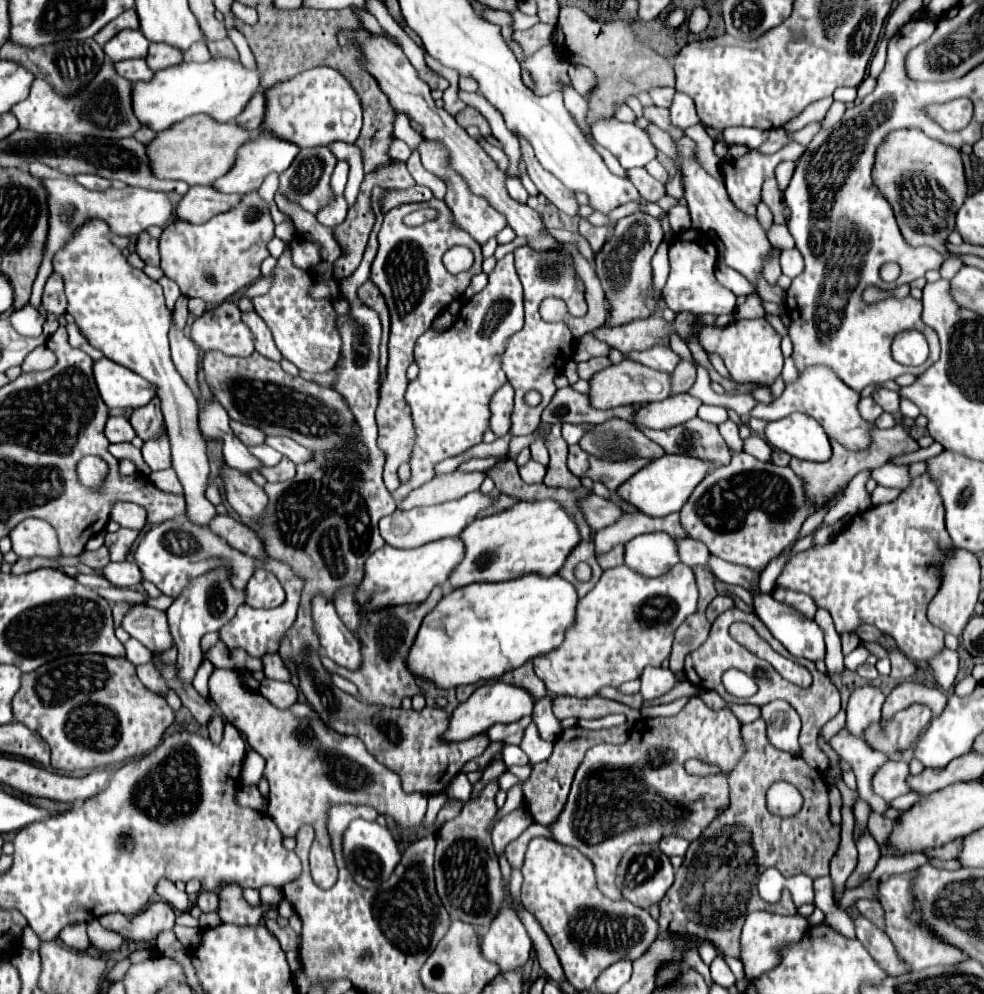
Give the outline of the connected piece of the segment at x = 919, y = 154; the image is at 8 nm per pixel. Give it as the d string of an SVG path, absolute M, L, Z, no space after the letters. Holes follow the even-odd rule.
M901 129L891 131L887 139L877 149L875 165L873 165L873 183L881 191L881 195L889 201L889 205L895 211L897 225L909 245L929 245L935 247L939 253L949 257L949 251L943 247L947 241L947 235L955 229L955 213L963 205L967 197L967 185L963 177L963 163L961 155L955 147L949 147L945 143L939 143L937 139L927 137L921 129ZM937 185L945 195L937 195Z

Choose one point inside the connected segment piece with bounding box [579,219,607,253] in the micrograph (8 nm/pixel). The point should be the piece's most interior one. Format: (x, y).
(595, 235)

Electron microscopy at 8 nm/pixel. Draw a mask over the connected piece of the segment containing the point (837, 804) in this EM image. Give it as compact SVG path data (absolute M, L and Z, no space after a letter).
M829 789L829 791L831 791L829 793L829 799L831 799L831 811L829 811L831 821L837 827L841 827L841 795L839 795L839 789Z

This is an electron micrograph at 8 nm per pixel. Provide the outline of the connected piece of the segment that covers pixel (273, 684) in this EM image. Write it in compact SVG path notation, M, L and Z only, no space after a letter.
M265 677L261 681L259 693L263 693L275 707L289 707L297 701L297 689L289 681L279 681L279 679L269 679Z

